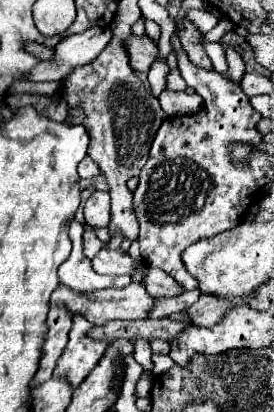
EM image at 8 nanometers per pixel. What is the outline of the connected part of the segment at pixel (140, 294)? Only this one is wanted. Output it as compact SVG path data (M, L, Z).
M60 283L58 291L52 293L50 305L62 305L72 315L82 313L94 325L104 325L112 319L148 319L152 311L152 295L148 295L144 285L140 283L130 283L124 289L100 289L96 293L72 293L72 289Z

